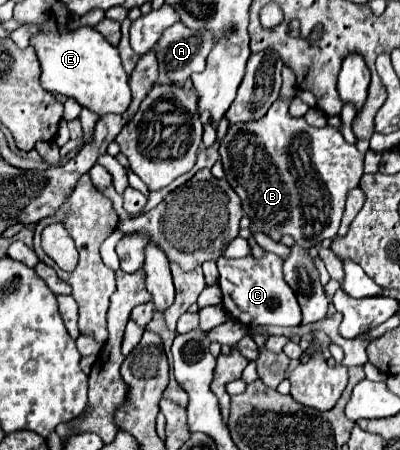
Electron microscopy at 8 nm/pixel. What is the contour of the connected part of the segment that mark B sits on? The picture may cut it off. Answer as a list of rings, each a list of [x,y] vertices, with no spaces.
[[[277,98],[265,116],[247,124],[237,122],[237,126],[229,126],[219,154],[225,180],[239,194],[243,212],[251,218],[253,226],[275,242],[279,242],[283,234],[295,238],[293,252],[283,264],[283,274],[285,282],[293,286],[303,310],[301,324],[309,324],[327,316],[329,300],[319,282],[319,272],[305,250],[337,234],[345,194],[357,188],[363,176],[363,154],[355,144],[347,144],[339,130],[331,126],[313,128],[305,118],[293,118],[289,114],[291,100],[293,98]]]

